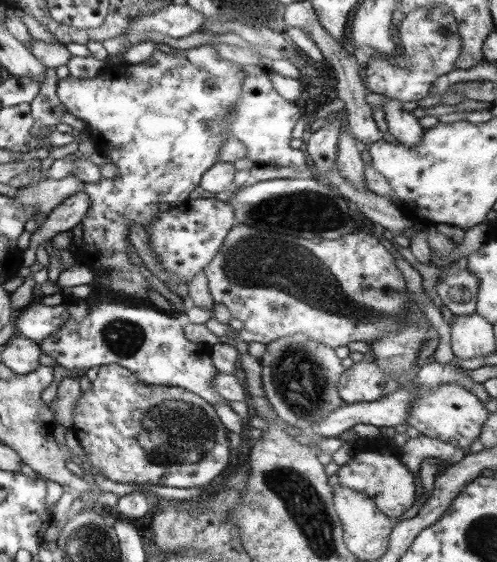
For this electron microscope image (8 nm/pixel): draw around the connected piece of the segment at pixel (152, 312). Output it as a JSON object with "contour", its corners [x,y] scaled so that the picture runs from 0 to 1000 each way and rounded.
{"contour":[[[199,536],[175,543],[171,564],[153,575],[135,566],[111,589],[105,589],[93,601],[80,603],[72,612],[80,628],[99,632],[109,649],[123,649],[151,667],[165,669],[183,653],[235,648],[258,657],[274,674],[296,685],[348,687],[382,696],[410,710],[416,717],[449,717],[447,710],[427,692],[423,678],[437,664],[421,639],[423,619],[392,612],[368,598],[368,580],[350,559],[336,557],[312,546],[249,543],[247,539],[223,539]]]}

